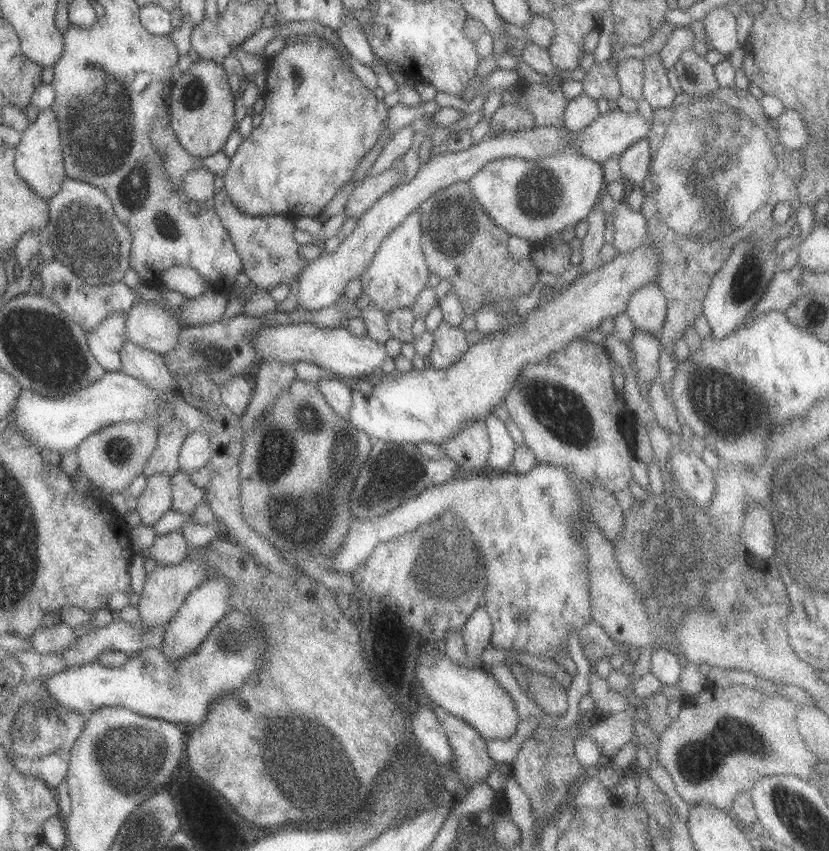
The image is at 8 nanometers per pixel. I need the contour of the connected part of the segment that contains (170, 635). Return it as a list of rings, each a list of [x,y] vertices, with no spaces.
[[[222,576],[207,578],[199,583],[182,602],[182,605],[175,611],[175,614],[168,620],[163,632],[159,649],[162,650],[165,658],[170,658],[170,662],[180,660],[184,656],[195,652],[205,637],[209,635],[211,629],[215,627],[221,617],[226,614],[228,607],[228,582]]]

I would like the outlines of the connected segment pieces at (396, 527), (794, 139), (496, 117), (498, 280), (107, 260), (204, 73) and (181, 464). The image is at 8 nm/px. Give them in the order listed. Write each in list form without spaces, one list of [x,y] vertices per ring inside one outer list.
[[[538,462],[524,473],[506,471],[486,478],[481,471],[475,478],[450,479],[439,485],[431,485],[381,516],[372,519],[354,518],[344,534],[340,550],[326,558],[323,565],[333,569],[333,572],[337,570],[349,573],[361,565],[374,546],[415,530],[418,526],[429,524],[450,512],[462,522],[476,549],[481,552],[485,574],[481,606],[489,615],[492,625],[489,645],[526,656],[533,655],[541,660],[554,659],[559,646],[566,645],[567,637],[576,635],[592,621],[586,556],[576,539],[576,522],[582,518],[591,518],[588,506],[579,498],[571,477],[572,474],[560,466]]]
[[[783,109],[773,122],[778,144],[783,151],[800,150],[807,144],[808,132],[802,116],[797,111]]]
[[[515,103],[499,105],[490,115],[489,133],[515,132],[534,127],[533,115]]]
[[[467,181],[438,190],[424,200],[415,212],[420,218],[420,243],[428,271],[451,284],[450,290],[456,294],[467,316],[481,308],[480,302],[488,293],[493,304],[528,294],[535,284],[539,270],[528,264],[528,257],[510,257],[506,246],[511,237],[495,226],[483,212],[472,198]]]
[[[65,177],[59,190],[46,200],[48,222],[44,226],[45,242],[53,250],[53,258],[67,266],[81,281],[89,285],[121,281],[129,266],[130,232],[112,213],[107,195],[86,182]]]
[[[198,58],[188,69],[183,69],[182,74],[177,81],[173,81],[168,125],[183,151],[205,158],[220,152],[233,131],[233,92],[222,65],[211,60]]]
[[[197,430],[188,432],[178,450],[177,468],[189,476],[208,462],[210,442],[206,431]]]

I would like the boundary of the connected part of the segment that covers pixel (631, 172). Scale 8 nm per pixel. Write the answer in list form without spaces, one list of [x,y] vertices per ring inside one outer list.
[[[646,137],[628,146],[616,161],[622,179],[628,180],[636,187],[640,186],[645,180],[650,167],[650,148]]]

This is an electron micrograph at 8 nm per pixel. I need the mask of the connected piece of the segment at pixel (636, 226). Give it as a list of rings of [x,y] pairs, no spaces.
[[[619,202],[614,207],[612,224],[612,247],[617,253],[632,251],[647,240],[646,218],[636,210],[631,210],[627,205]]]

